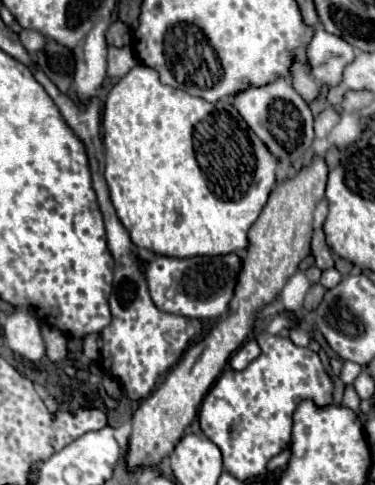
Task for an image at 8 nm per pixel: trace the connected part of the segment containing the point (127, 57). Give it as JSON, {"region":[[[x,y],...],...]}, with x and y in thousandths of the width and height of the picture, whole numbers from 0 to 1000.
{"region":[[[288,97],[288,159],[331,159],[363,134],[347,97]]]}

